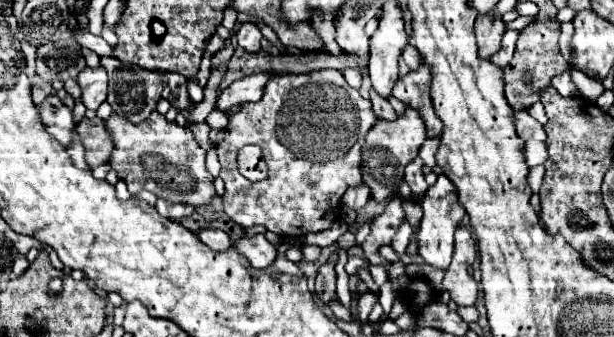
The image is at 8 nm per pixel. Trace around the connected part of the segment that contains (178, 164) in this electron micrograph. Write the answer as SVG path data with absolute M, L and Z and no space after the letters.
M156 111L142 123L134 125L124 117L112 115L106 121L106 129L112 135L116 145L110 165L118 173L122 181L126 181L130 195L140 191L152 191L156 197L164 197L174 203L188 205L206 205L216 195L214 177L206 169L206 149L202 149L190 127L178 127L176 123L168 123L166 117Z

